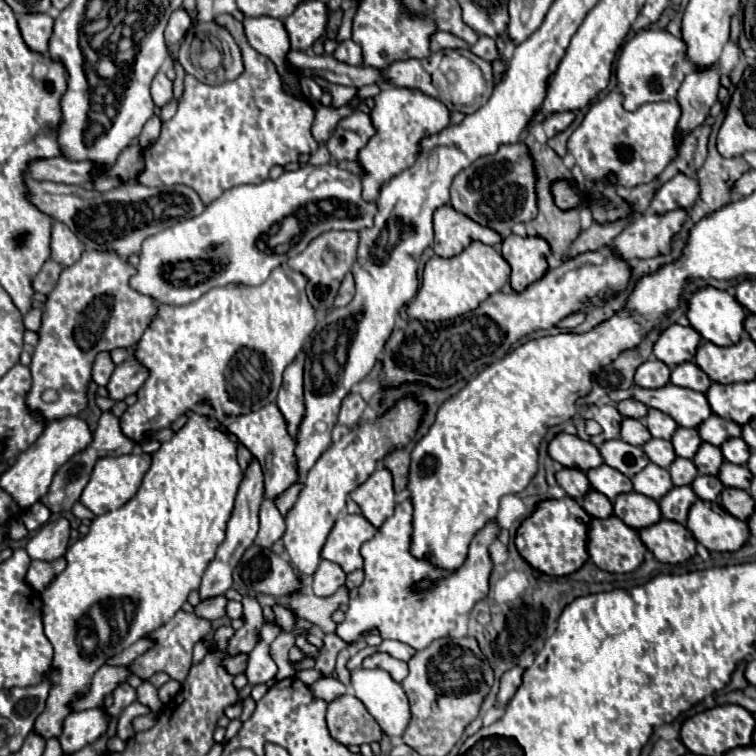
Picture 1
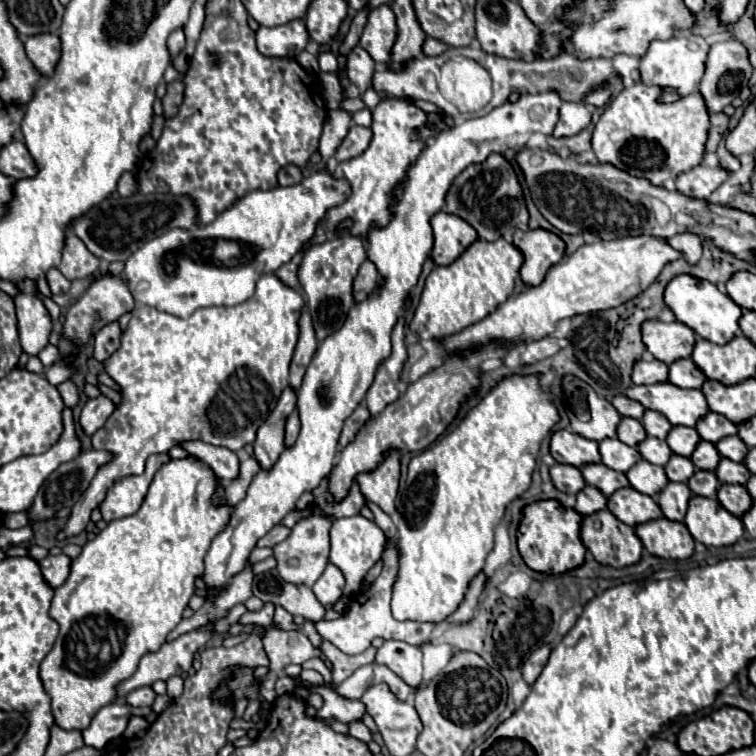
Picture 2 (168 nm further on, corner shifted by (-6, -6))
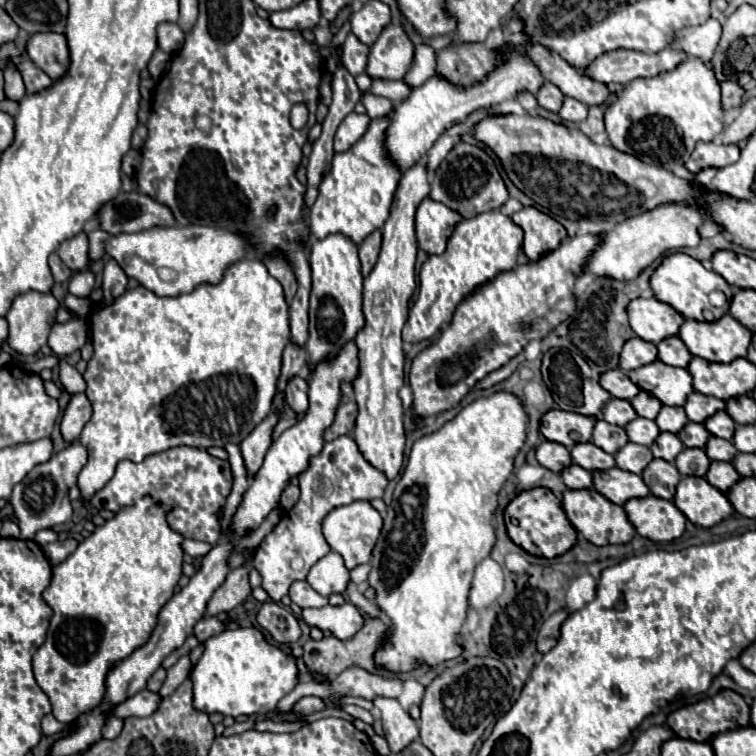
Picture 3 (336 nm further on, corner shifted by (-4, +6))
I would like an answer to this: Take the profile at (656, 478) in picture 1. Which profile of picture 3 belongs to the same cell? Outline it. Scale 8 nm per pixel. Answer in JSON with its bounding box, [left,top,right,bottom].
[614,442,654,474]

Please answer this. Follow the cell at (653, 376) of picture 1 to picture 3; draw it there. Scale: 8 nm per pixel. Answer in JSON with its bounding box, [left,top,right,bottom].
[620,336,658,370]

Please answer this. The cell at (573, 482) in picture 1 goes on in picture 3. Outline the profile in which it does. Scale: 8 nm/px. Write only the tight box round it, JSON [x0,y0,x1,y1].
[536,440,572,472]

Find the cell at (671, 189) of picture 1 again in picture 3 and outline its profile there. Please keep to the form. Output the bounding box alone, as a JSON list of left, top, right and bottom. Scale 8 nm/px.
[686,142,740,174]

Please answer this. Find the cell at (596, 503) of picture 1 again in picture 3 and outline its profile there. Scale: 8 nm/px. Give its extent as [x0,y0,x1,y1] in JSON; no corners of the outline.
[560,464,592,490]

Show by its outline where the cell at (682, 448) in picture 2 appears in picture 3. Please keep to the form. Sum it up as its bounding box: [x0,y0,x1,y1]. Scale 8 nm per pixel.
[656,406,688,434]

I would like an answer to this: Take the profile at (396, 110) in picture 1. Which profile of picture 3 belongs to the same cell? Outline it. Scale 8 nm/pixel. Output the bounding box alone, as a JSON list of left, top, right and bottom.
[310,118,400,244]

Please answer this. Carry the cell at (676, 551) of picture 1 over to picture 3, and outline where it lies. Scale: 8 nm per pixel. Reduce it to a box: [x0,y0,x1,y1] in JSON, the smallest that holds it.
[624,494,686,542]

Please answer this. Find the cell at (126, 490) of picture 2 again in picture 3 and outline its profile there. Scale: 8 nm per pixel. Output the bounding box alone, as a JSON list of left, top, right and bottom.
[88,446,232,544]

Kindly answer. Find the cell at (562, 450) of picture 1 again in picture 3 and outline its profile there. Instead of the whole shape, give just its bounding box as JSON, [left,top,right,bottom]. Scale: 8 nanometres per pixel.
[540,410,594,448]

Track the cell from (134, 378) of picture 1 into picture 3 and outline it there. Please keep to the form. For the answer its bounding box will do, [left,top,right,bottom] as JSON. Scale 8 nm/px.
[60,394,92,442]

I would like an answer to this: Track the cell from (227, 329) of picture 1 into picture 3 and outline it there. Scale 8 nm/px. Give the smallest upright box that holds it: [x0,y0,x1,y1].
[78,260,290,498]

